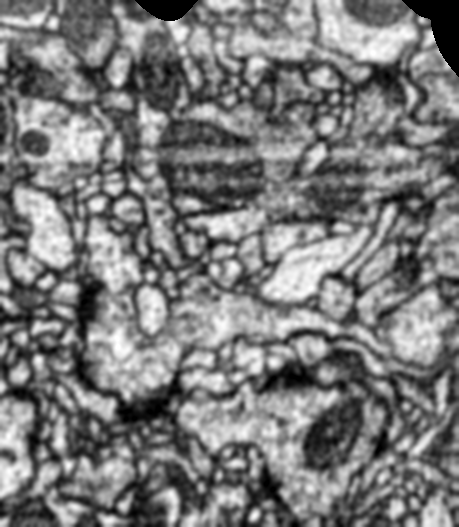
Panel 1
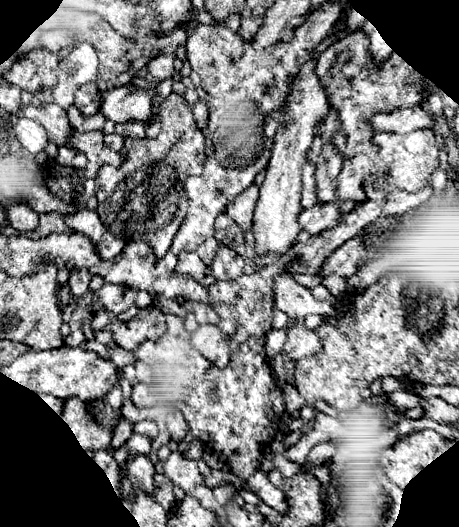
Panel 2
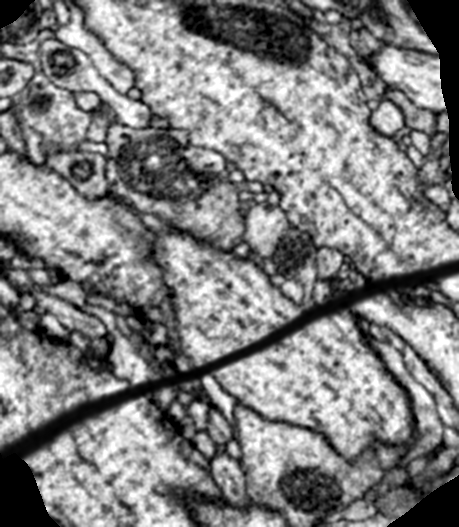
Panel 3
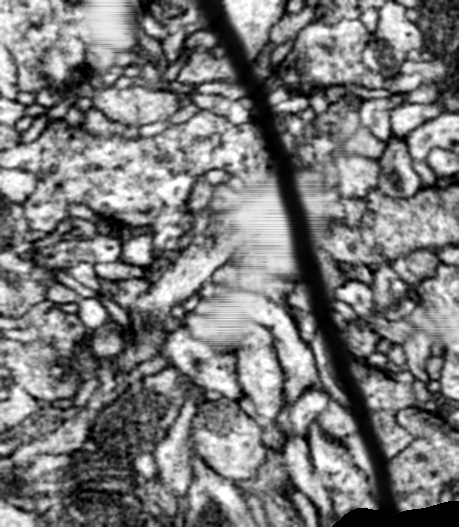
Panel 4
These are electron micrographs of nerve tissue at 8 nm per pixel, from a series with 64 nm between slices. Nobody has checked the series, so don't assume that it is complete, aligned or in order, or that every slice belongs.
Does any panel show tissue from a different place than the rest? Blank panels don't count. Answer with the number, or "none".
3

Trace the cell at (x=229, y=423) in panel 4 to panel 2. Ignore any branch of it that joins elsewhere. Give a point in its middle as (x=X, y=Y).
(x=412, y=157)

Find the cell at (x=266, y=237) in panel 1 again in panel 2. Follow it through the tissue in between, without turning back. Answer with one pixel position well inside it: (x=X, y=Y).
(x=239, y=211)

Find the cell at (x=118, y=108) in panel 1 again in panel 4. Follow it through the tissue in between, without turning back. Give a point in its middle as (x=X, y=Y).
(x=363, y=145)

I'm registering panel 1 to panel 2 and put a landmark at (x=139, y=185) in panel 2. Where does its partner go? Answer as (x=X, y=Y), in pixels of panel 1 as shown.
(x=219, y=148)

